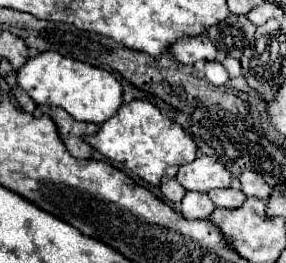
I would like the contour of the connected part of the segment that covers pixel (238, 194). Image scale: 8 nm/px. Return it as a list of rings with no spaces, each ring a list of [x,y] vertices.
[[[225,188],[225,190],[211,190],[209,198],[217,208],[239,208],[247,196],[241,190]]]

